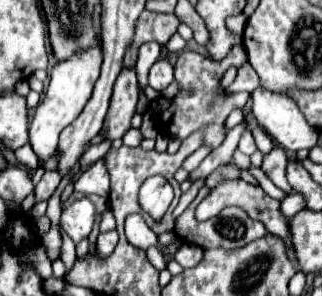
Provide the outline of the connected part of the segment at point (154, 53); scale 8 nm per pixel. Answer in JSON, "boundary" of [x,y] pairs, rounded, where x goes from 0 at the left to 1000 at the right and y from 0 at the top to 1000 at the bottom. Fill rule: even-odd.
{"boundary":[[[453,142],[435,162],[435,176],[429,176],[429,216],[422,216],[435,291],[460,291],[460,236],[497,196],[497,176],[503,176],[503,162],[484,142]]]}

